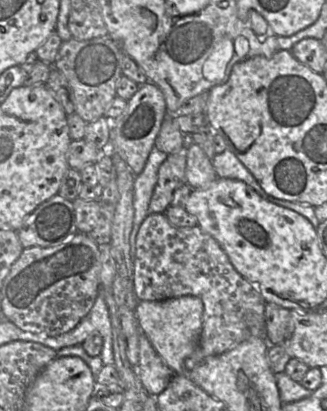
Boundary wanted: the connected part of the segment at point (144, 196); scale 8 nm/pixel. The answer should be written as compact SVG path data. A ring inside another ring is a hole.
M154 147L146 166L142 173L135 178L134 183L134 221L130 235L130 257L134 264L136 259L136 240L140 227L148 216L148 208L153 196L157 181L158 172L161 164L167 159L168 154Z

